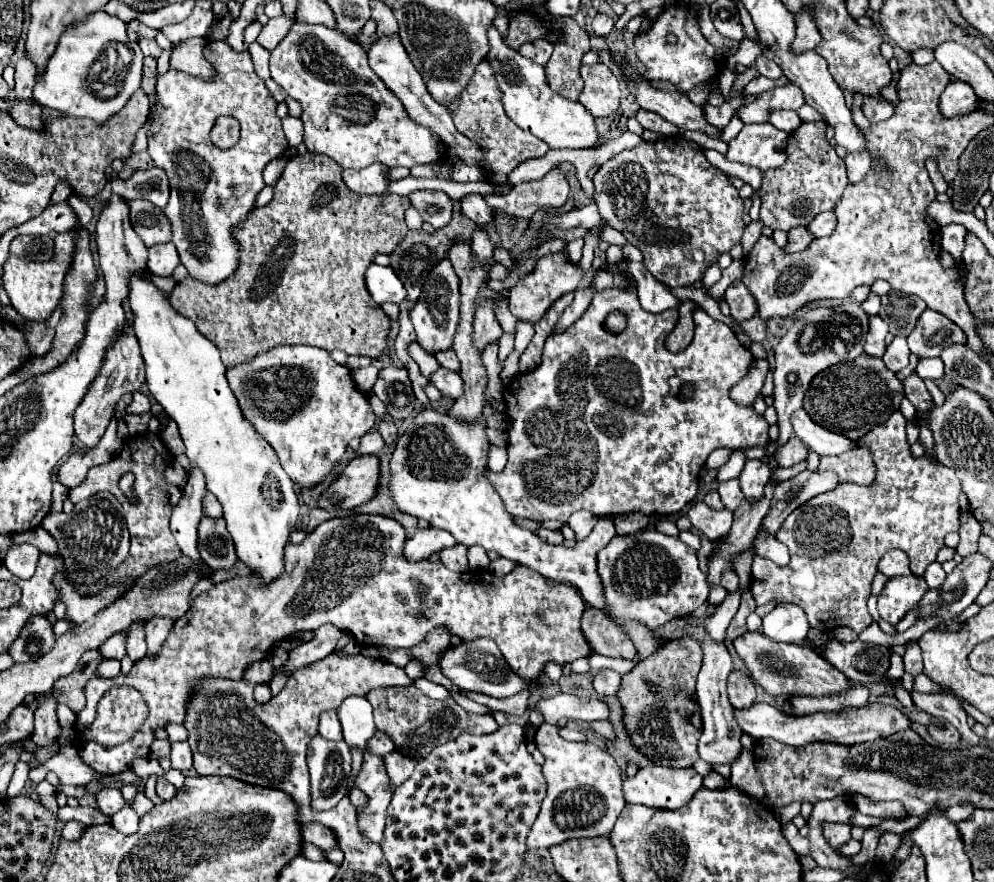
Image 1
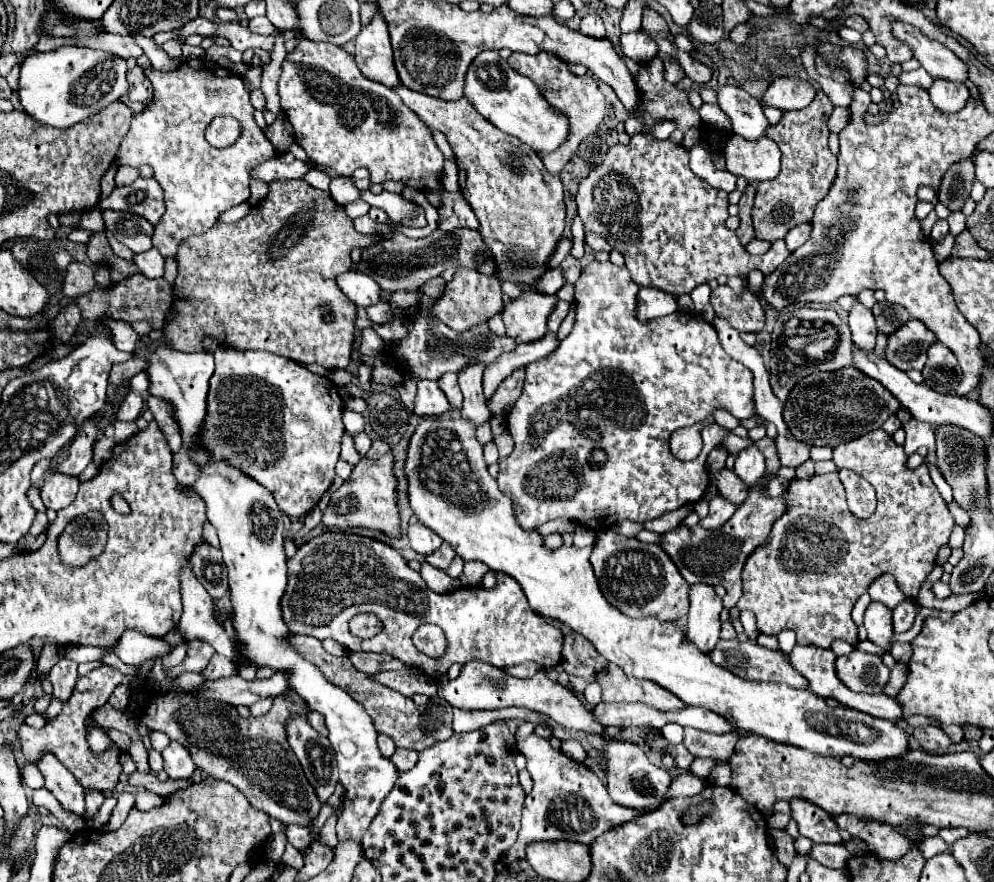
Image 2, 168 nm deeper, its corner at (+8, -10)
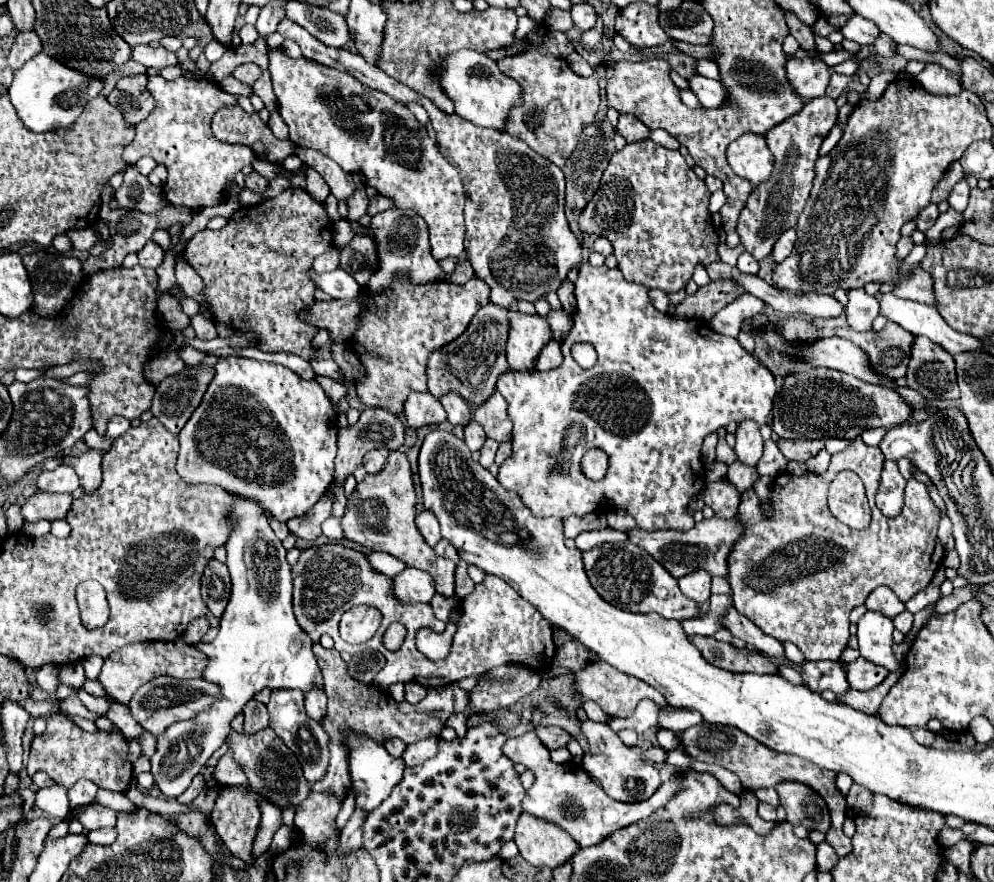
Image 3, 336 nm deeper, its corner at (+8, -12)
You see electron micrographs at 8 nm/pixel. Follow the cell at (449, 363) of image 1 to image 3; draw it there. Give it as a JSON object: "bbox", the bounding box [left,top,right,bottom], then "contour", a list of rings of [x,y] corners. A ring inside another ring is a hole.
{"bbox":[440,396,470,426],"contour":[[[444,396],[440,402],[442,402],[442,406],[444,406],[446,414],[448,414],[448,422],[452,426],[466,426],[466,424],[470,424],[470,408],[468,408],[468,404],[462,398],[458,398],[458,396]]]}

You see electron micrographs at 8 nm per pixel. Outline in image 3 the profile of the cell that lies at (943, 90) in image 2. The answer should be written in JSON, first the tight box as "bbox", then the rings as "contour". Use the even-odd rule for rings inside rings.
{"bbox":[916,64,962,96],"contour":[[[926,64],[926,68],[916,76],[916,80],[922,84],[924,90],[938,96],[952,96],[962,90],[956,74],[940,64]]]}

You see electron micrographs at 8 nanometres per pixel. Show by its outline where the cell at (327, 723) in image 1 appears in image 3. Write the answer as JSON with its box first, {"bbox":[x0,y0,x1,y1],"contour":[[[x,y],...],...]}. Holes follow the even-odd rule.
{"bbox":[304,686,326,722],"contour":[[[312,686],[308,692],[306,692],[306,700],[304,700],[304,706],[306,706],[306,712],[312,720],[320,722],[324,712],[326,712],[326,694],[324,690],[320,690],[318,686]]]}

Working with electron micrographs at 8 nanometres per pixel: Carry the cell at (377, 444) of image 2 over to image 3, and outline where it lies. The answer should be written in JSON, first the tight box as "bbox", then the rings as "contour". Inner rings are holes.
{"bbox":[364,448,390,474],"contour":[[[376,448],[367,452],[364,456],[364,468],[366,472],[368,474],[380,472],[388,454],[390,454],[390,451],[387,448]]]}

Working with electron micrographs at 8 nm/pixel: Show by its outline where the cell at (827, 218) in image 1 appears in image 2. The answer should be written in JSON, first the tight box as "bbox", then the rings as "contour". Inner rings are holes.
{"bbox":[784,224,812,252],"contour":[[[800,224],[800,226],[796,226],[794,230],[790,230],[790,232],[786,234],[786,238],[784,238],[788,250],[792,252],[792,250],[800,248],[800,246],[806,242],[806,238],[810,238],[810,234],[812,234],[812,226],[810,226],[810,224]]]}

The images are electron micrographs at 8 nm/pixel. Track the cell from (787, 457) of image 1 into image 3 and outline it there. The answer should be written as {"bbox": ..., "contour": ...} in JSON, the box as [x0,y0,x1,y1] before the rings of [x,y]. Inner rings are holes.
{"bbox":[778,440,824,462],"contour":[[[778,440],[780,452],[788,460],[796,462],[806,462],[808,458],[816,456],[824,448],[824,440]]]}

